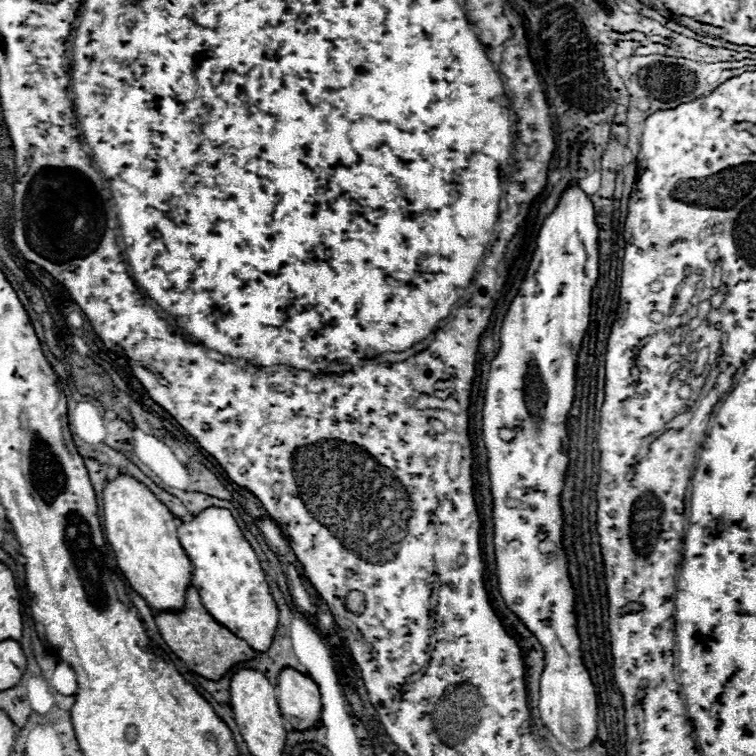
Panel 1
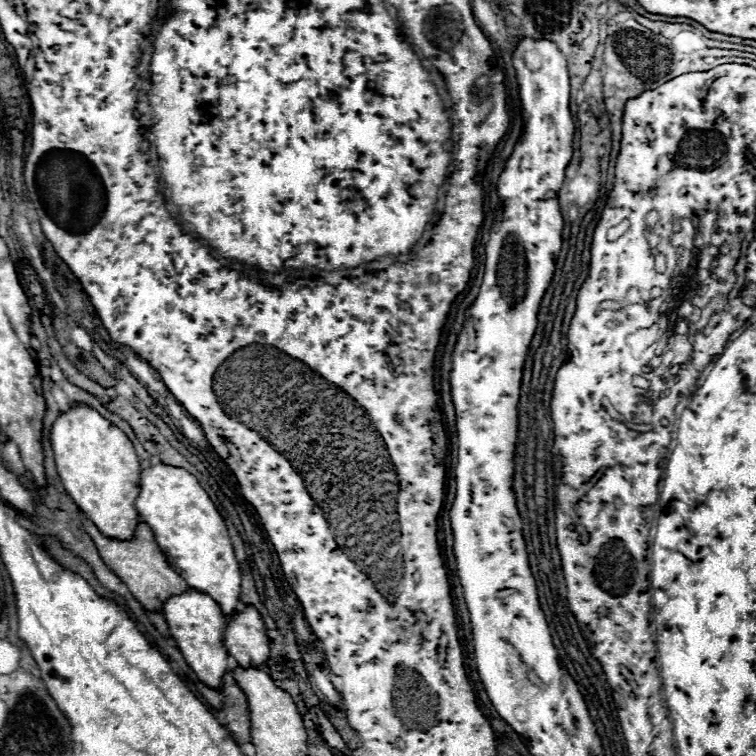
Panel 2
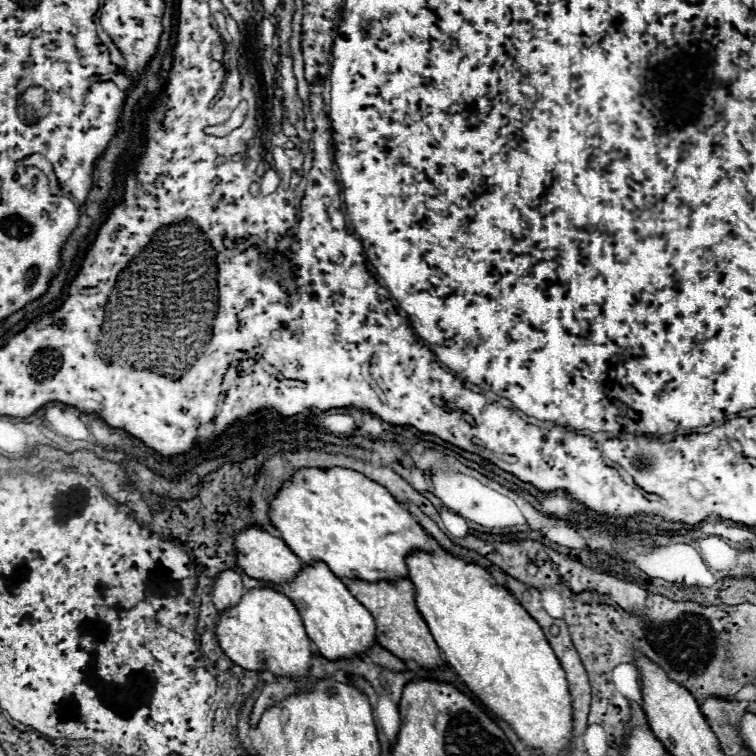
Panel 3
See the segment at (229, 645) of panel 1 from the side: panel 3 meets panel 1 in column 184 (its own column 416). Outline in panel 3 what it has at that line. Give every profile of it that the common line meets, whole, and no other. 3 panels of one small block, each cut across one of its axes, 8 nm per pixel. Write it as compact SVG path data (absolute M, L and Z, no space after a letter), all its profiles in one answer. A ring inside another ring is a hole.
M356 580L356 582L346 582L346 586L356 596L356 600L360 600L360 604L364 604L372 612L376 620L376 636L380 646L384 646L386 650L390 650L394 656L398 656L404 662L414 660L424 670L438 670L446 664L444 658L440 656L440 650L422 614L416 608L416 592L410 580L398 580L394 584L388 584L388 582L368 584L364 580Z

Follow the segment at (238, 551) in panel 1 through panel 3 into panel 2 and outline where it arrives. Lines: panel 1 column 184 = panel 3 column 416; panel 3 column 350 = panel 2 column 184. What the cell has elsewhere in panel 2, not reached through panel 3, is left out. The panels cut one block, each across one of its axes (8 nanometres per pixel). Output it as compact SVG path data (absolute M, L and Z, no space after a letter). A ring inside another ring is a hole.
M166 464L142 470L136 510L140 518L152 528L168 564L180 572L188 586L216 600L228 618L234 616L240 604L240 566L224 518L200 482L190 472Z

